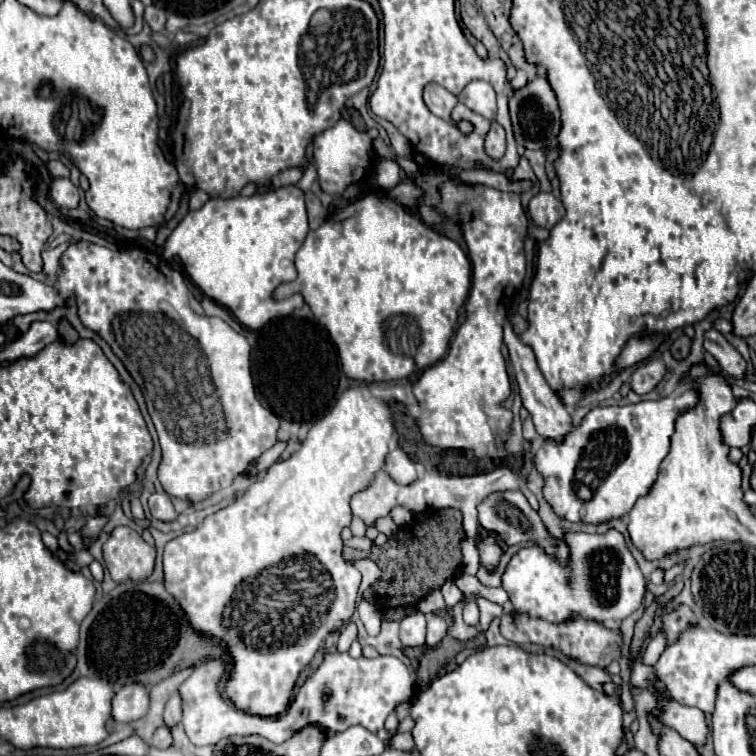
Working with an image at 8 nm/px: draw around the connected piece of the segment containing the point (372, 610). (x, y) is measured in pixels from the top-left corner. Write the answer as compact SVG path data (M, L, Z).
M362 600L362 604L358 606L358 613L368 634L377 635L381 628L382 613L376 605Z

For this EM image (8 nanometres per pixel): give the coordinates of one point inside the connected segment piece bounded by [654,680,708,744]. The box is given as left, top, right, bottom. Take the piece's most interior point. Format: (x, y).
(689, 722)

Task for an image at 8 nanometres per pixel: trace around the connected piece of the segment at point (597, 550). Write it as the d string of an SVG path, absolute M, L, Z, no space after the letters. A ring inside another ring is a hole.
M616 528L606 530L604 534L588 534L588 532L564 532L562 542L570 548L570 562L564 564L556 560L556 556L548 556L538 544L528 544L520 548L504 568L502 588L508 592L510 602L514 604L516 614L528 614L530 618L542 618L550 624L568 622L572 616L584 616L584 620L592 622L620 622L636 612L646 594L646 578L634 560L632 552L626 546L626 538Z

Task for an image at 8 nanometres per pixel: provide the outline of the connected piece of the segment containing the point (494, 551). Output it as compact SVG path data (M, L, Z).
M488 536L478 548L480 548L480 562L482 562L482 566L492 568L502 558L502 550L500 550L500 546L498 546L494 536Z

